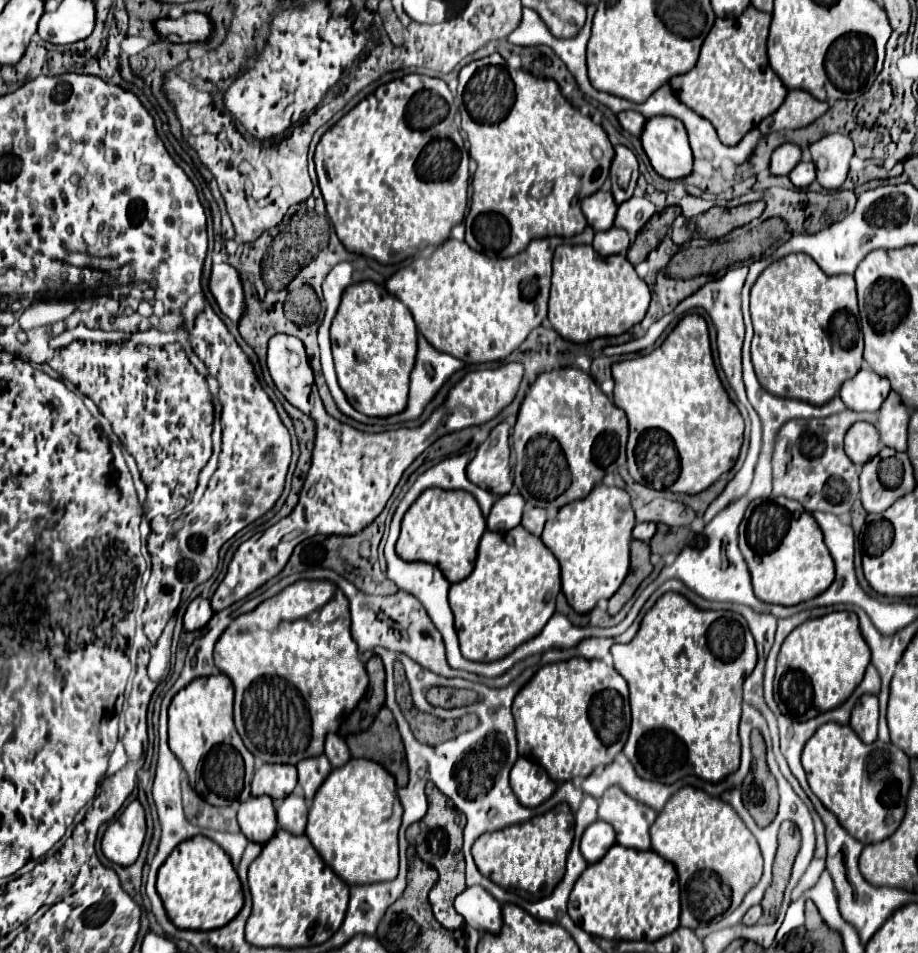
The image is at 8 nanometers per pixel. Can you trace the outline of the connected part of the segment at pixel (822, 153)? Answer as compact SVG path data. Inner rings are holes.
M832 133L812 143L810 155L816 165L816 181L824 189L838 189L848 175L848 163L854 155L854 143L842 133Z

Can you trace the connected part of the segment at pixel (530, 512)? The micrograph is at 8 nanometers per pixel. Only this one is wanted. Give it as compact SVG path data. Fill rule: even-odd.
M536 507L526 509L524 515L522 515L522 527L536 537L540 537L540 533L544 529L544 523L546 523L546 511L544 509L536 509Z

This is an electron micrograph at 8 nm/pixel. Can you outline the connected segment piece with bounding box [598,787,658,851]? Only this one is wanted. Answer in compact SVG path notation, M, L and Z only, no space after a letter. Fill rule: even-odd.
M610 787L598 807L598 817L614 827L616 843L640 851L650 849L648 829L656 815L654 809L634 801L618 787Z

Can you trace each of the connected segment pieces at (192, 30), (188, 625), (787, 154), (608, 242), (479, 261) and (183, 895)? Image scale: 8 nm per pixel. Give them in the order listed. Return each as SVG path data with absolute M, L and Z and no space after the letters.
M184 13L178 19L156 19L154 29L172 43L204 41L212 33L212 23L202 13Z
M206 597L194 599L184 613L184 631L202 629L210 621L210 617L212 617L210 599L206 599Z
M786 143L780 145L772 157L770 157L770 173L772 175L788 175L790 169L796 165L796 161L800 161L800 147Z
M608 229L602 233L594 235L594 243L592 247L596 249L598 255L608 257L608 255L616 255L616 253L626 253L626 249L630 247L630 237L624 229Z
M448 239L430 257L414 259L408 267L396 271L388 281L388 293L408 305L418 331L438 351L462 359L468 365L502 361L508 357L528 333L542 323L548 311L551 288L553 252L550 239L534 239L522 253L508 259L490 259L484 253L470 249L466 243Z
M196 835L180 843L158 871L156 891L170 921L180 929L210 931L230 923L242 909L242 885L230 857L212 839Z

